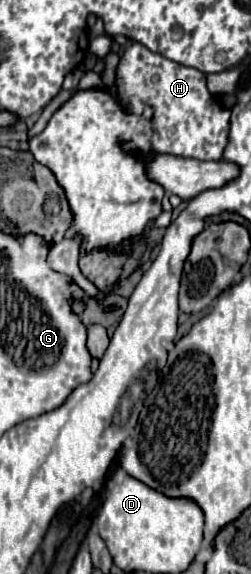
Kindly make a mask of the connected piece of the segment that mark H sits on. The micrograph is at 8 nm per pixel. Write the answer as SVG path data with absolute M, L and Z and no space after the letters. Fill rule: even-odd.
M131 43L115 69L115 87L117 101L125 111L133 115L143 115L145 109L153 111L149 123L149 141L153 151L201 161L219 161L223 157L231 113L223 111L211 97L201 71L153 53L141 43Z

